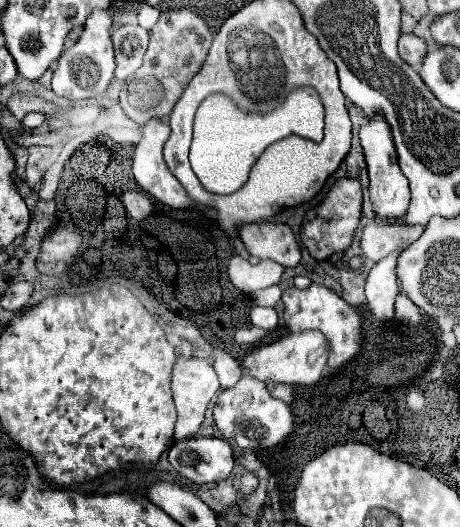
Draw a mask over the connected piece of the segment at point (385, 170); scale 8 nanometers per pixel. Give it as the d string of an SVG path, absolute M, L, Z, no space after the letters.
M377 113L371 119L365 119L365 123L359 129L359 139L361 139L363 153L365 153L367 173L369 173L369 181L371 181L369 195L371 195L375 213L381 217L403 217L407 211L407 205L409 205L409 185L407 185L405 175L399 169L391 127L385 121L385 117L381 113Z

